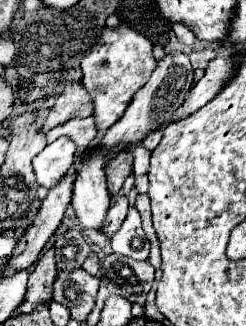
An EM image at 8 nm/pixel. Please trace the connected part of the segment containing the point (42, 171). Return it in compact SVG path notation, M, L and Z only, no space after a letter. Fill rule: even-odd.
M62 136L52 144L48 144L32 160L38 184L44 188L50 188L50 184L54 184L54 180L58 180L58 176L62 176L62 172L70 168L70 164L74 162L74 156L76 156L76 146L70 138Z

